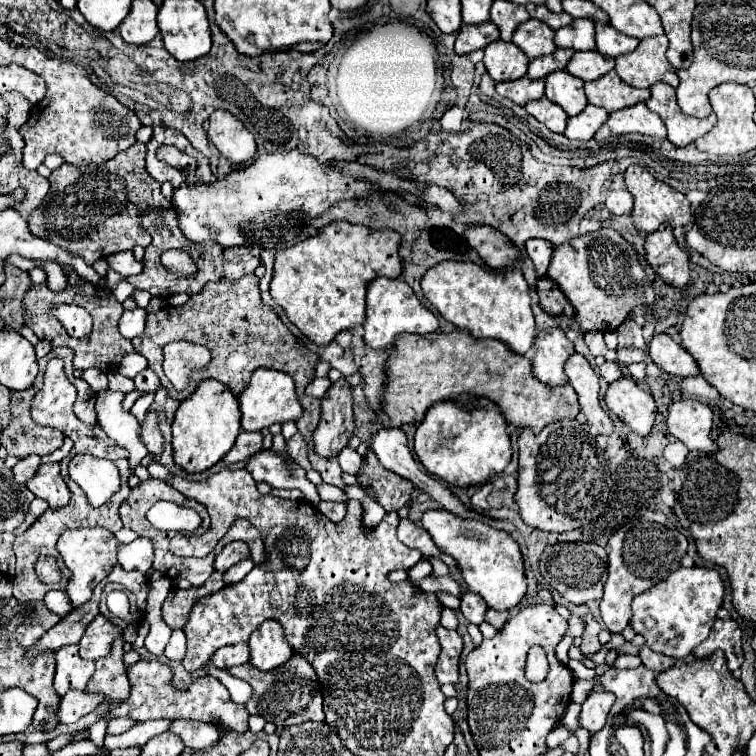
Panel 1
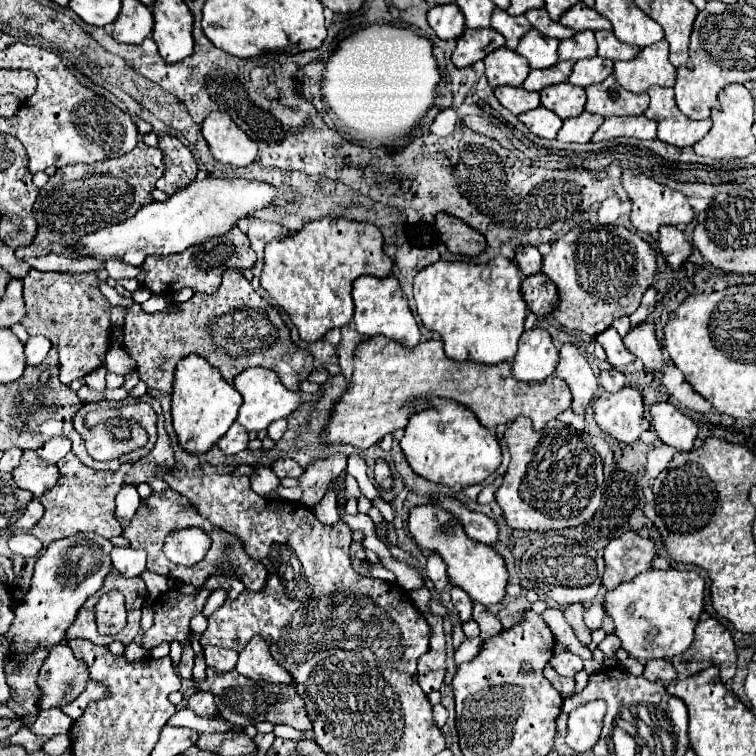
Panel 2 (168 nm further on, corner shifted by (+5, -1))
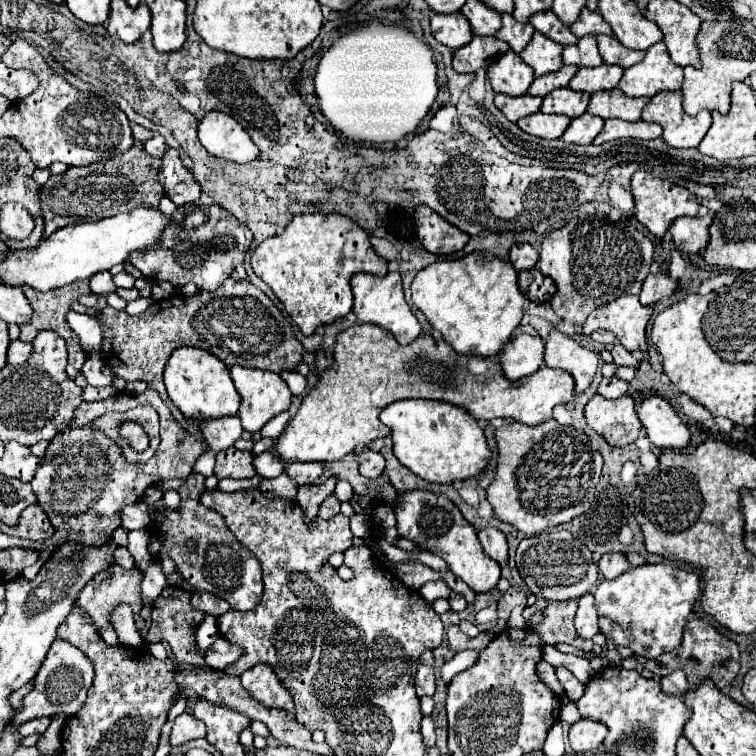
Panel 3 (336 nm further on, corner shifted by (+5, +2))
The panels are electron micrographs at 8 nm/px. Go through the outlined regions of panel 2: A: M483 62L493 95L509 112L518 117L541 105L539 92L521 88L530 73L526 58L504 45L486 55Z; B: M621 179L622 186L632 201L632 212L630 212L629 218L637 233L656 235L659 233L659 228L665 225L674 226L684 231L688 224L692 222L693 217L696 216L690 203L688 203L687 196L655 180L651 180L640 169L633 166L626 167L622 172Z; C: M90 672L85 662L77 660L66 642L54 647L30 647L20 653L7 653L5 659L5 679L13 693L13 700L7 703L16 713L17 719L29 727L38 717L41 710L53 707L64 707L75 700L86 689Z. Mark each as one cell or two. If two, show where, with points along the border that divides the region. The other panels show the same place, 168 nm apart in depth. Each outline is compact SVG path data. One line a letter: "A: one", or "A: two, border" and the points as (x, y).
A: two, border (493, 87), (503, 84), (520, 87)
B: one
C: two, border (50, 648), (38, 670), (37, 685), (41, 692), (38, 700), (39, 710)

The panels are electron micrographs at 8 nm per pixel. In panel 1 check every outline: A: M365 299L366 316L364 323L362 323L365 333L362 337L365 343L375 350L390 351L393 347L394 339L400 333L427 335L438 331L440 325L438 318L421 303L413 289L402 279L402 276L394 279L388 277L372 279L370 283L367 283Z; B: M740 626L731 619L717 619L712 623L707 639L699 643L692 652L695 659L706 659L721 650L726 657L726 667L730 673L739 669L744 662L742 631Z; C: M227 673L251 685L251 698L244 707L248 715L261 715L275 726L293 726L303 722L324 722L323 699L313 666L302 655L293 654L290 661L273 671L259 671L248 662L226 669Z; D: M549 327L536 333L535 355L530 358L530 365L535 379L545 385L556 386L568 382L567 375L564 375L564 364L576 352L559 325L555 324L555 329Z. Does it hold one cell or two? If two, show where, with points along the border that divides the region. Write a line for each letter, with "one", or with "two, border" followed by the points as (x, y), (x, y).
A: one
B: one
C: one
D: one

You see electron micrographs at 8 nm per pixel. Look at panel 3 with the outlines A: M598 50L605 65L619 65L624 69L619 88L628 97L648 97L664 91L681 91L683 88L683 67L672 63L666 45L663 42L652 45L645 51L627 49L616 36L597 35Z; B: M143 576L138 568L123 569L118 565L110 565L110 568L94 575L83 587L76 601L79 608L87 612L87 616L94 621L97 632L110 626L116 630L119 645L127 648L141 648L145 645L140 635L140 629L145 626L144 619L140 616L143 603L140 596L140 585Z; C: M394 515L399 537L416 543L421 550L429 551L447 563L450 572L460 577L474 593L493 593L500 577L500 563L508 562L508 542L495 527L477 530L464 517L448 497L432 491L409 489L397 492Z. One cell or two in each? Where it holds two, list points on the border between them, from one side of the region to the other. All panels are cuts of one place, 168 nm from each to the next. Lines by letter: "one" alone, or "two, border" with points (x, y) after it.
A: two, border (645, 51), (643, 58), (639, 62), (625, 70)
B: two, border (111, 625), (108, 614), (118, 604), (126, 603), (130, 607), (134, 622), (139, 629)
C: two, border (478, 531), (476, 533), (478, 540), (485, 554), (498, 564)

